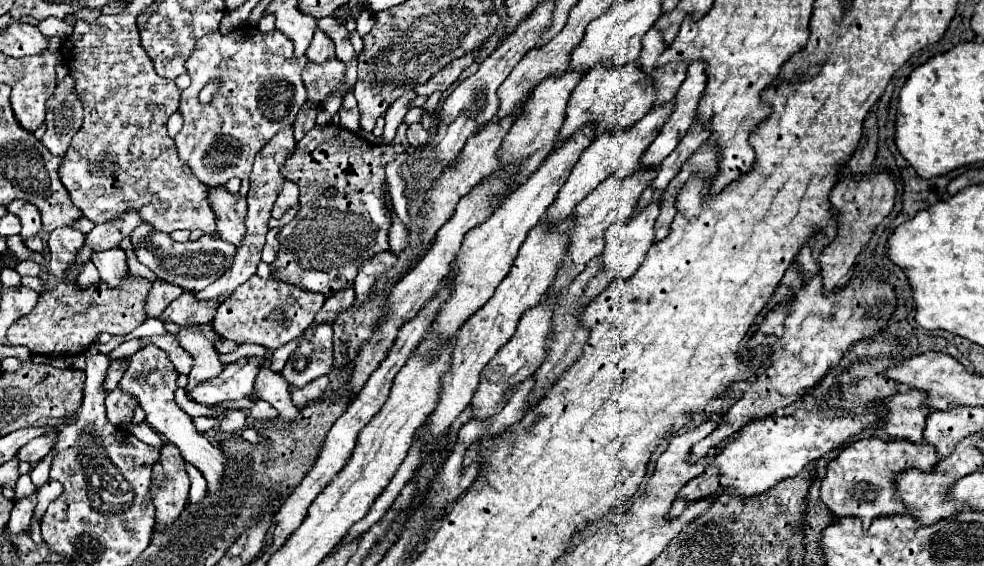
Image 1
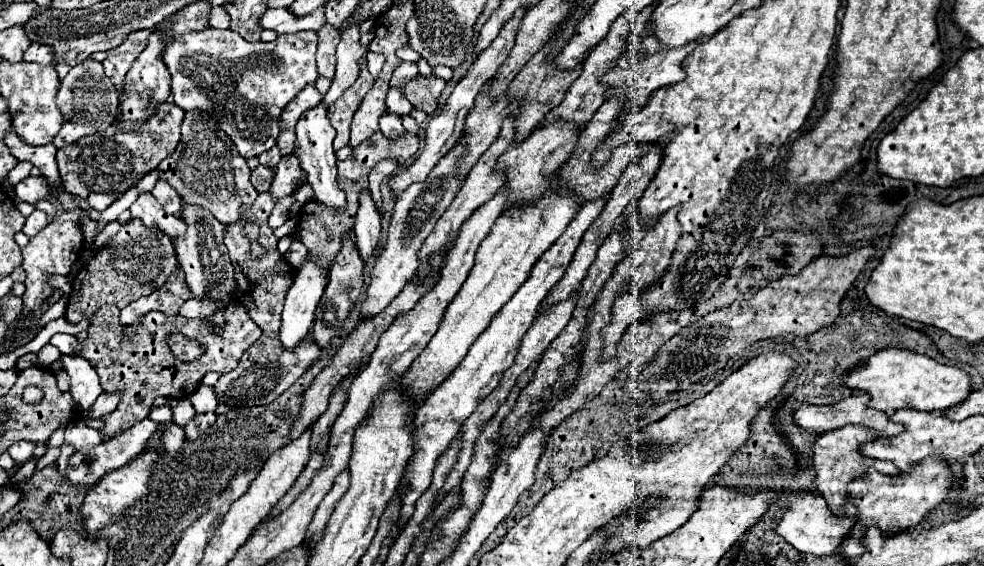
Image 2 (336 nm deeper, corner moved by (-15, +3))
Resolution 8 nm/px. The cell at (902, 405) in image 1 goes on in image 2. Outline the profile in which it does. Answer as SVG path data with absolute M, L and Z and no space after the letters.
M857 393L835 405L803 405L795 411L795 423L817 433L833 431L843 425L867 425L881 437L893 437L903 431L901 423L893 423L889 415L869 407L869 395Z

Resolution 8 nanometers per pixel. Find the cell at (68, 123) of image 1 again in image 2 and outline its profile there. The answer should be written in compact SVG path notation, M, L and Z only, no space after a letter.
M85 59L83 63L75 65L65 75L65 79L61 81L61 87L57 91L57 107L65 119L61 131L53 139L53 145L59 149L79 141L85 135L93 135L95 131L107 129L119 115L117 91L111 83L111 79L103 73L103 65L93 59Z

